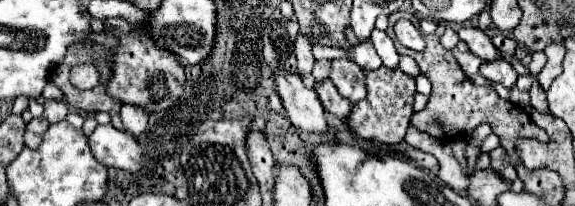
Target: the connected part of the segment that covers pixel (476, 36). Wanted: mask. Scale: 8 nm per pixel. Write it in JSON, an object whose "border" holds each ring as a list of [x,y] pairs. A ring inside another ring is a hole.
{"border":[[[462,28],[458,30],[458,36],[462,42],[468,44],[470,52],[478,58],[482,58],[484,62],[496,62],[496,60],[502,60],[502,54],[500,50],[490,42],[490,38],[478,30],[478,28]]]}

